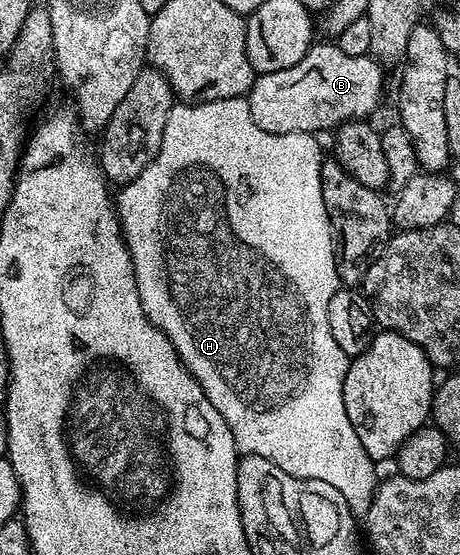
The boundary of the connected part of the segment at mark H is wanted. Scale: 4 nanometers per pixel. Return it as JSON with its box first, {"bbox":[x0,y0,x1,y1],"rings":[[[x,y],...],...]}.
{"bbox":[115,97,378,517],"rings":[[[244,97],[209,103],[180,101],[170,109],[170,117],[166,117],[162,145],[154,161],[150,161],[150,165],[146,165],[146,169],[142,169],[134,181],[119,188],[120,195],[118,191],[115,204],[120,216],[120,228],[124,231],[124,243],[128,246],[134,265],[142,309],[148,320],[159,327],[160,332],[174,345],[185,369],[196,378],[198,385],[202,385],[210,405],[222,413],[222,421],[226,421],[234,437],[237,452],[266,457],[266,461],[274,461],[278,469],[286,469],[286,473],[299,479],[317,479],[326,481],[326,485],[334,485],[334,489],[346,497],[346,505],[350,505],[352,514],[363,517],[370,509],[378,483],[372,480],[374,461],[366,449],[362,449],[362,441],[358,441],[358,433],[354,433],[354,425],[350,425],[350,417],[346,417],[346,405],[342,399],[342,385],[350,357],[342,353],[338,341],[334,341],[334,333],[330,333],[330,297],[341,290],[342,284],[335,265],[332,223],[328,220],[328,210],[322,201],[322,154],[316,139],[319,138],[307,131],[275,135],[266,133],[266,129],[258,129],[258,125],[254,125],[254,117],[250,117],[250,105]]]}

